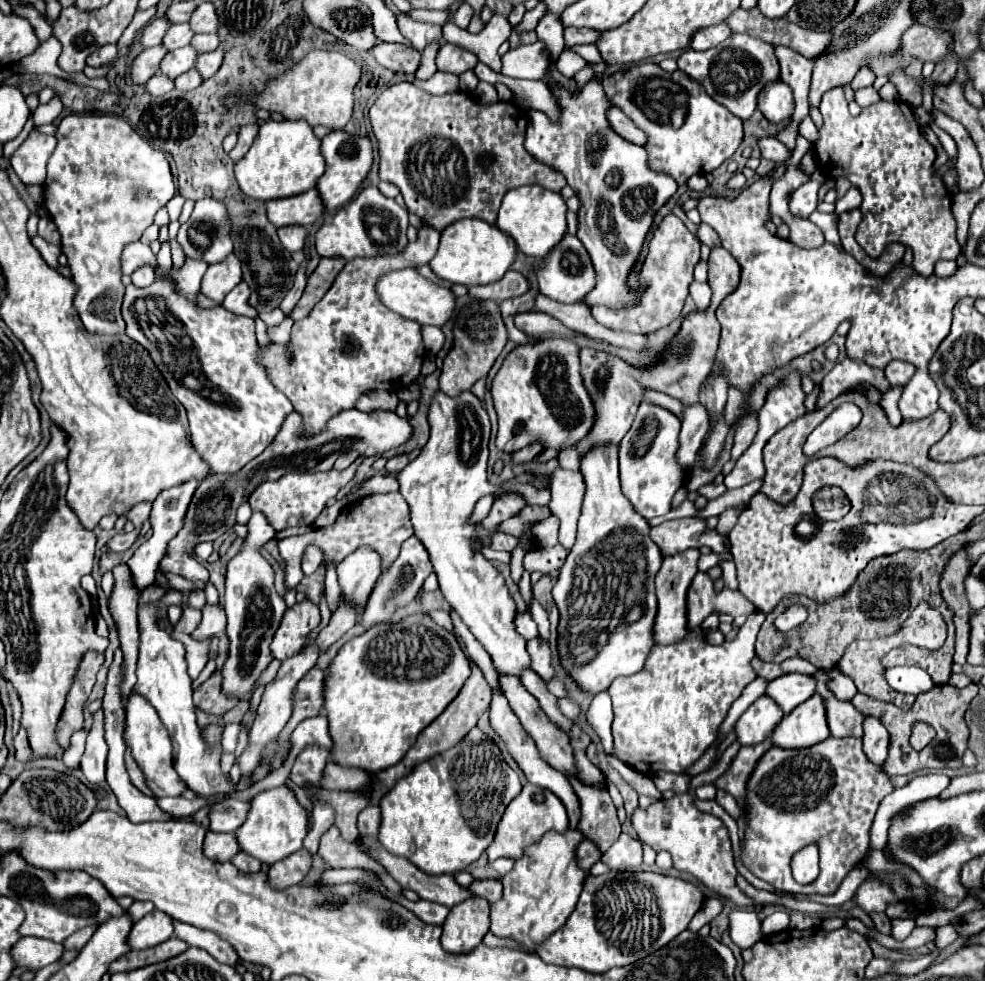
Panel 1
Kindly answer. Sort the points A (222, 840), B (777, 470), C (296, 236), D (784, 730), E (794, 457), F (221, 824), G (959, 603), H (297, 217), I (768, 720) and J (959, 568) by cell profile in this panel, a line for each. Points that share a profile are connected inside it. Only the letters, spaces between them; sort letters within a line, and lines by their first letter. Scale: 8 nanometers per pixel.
A
B E
C
D
F
G J
H
I

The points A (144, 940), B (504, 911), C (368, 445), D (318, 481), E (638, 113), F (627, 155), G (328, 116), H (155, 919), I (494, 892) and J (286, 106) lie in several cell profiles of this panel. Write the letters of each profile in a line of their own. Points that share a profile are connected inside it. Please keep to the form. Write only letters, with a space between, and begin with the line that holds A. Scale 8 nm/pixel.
A H
B
C
D
E
F
G J
I

